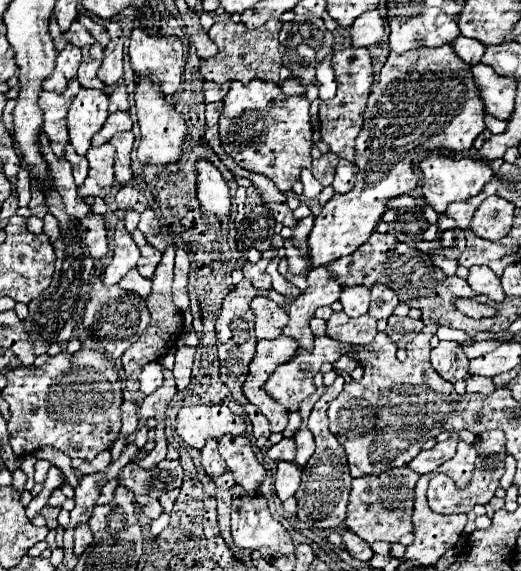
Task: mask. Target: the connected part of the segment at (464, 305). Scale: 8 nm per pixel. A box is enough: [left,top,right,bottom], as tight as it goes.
[456,299,496,317]

